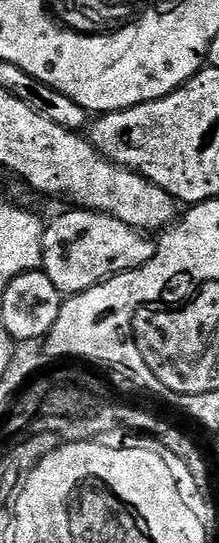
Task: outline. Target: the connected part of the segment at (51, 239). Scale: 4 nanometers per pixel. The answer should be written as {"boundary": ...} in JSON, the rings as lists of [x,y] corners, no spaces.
{"boundary":[[[68,210],[48,220],[41,246],[41,267],[62,296],[80,295],[112,275],[134,271],[153,259],[157,243],[148,234],[98,211]]]}

